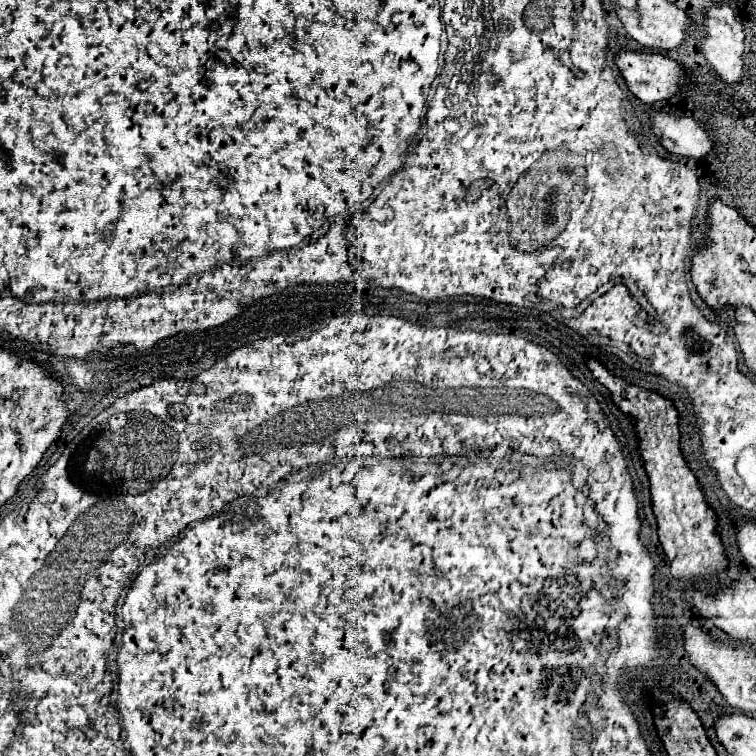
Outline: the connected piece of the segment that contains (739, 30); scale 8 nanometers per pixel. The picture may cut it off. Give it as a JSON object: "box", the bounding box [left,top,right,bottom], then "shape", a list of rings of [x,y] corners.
{"box":[700,4,746,86],"shape":[[[714,4],[706,12],[706,40],[702,42],[700,50],[704,52],[706,60],[714,66],[716,74],[722,78],[726,86],[736,86],[742,82],[744,74],[744,38],[746,28],[740,12],[736,12],[728,4]]]}

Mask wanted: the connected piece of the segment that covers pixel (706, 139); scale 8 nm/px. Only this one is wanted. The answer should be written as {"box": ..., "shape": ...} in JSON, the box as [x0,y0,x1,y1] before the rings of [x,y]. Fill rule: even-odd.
{"box":[650,112,716,160],"shape":[[[652,112],[650,118],[654,124],[654,134],[672,154],[702,160],[716,148],[710,132],[694,118],[678,118],[664,112]]]}

